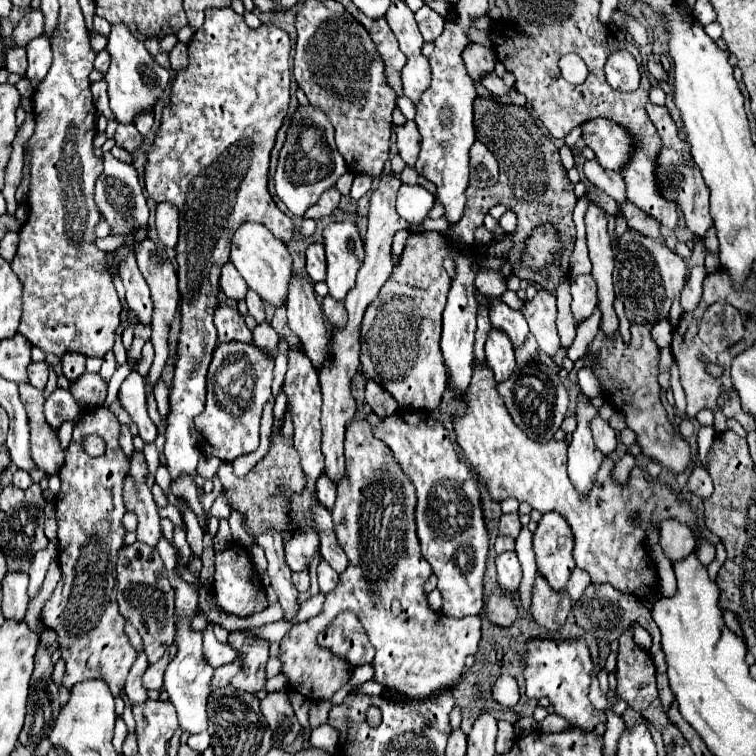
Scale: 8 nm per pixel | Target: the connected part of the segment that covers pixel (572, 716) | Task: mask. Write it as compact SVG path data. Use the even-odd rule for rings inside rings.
M532 639L526 651L526 671L524 671L526 695L532 699L548 697L560 717L564 717L574 729L590 733L598 723L606 721L606 715L602 711L596 711L588 699L592 669L594 665L584 639L568 639L568 641Z

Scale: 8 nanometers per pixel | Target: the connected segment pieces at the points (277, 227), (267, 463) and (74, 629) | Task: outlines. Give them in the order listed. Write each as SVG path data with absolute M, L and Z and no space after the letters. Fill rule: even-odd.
M222 7L222 9L206 9L206 21L204 25L194 33L192 41L188 43L188 59L190 65L186 71L176 73L176 81L172 85L172 95L170 95L170 105L164 109L162 113L162 125L158 129L158 135L154 139L152 149L148 151L148 165L146 165L146 191L148 195L156 201L168 201L172 205L178 207L180 211L180 239L176 245L176 263L178 263L178 291L180 291L180 313L182 313L182 327L180 327L180 337L178 337L178 353L176 353L176 365L174 365L174 379L172 379L172 387L170 387L170 411L168 411L168 419L166 419L166 445L164 445L164 455L168 459L168 469L172 479L178 479L180 473L188 473L188 475L196 475L196 463L200 457L200 449L198 449L198 441L196 441L196 429L194 429L194 417L202 413L204 409L204 399L206 399L206 371L212 359L212 351L214 345L218 345L218 333L216 333L216 325L214 325L214 311L220 303L220 271L222 267L230 261L230 247L232 247L232 237L234 237L234 229L238 229L242 223L260 223L264 225L276 239L288 243L294 237L294 223L288 215L284 215L270 191L268 191L268 169L270 169L270 153L274 149L276 143L276 135L278 129L284 123L284 115L288 111L290 105L290 37L286 31L274 27L274 25L260 25L258 29L250 29L244 23L244 17L234 13L232 7Z
M278 435L274 439L274 445L264 455L264 459L244 479L238 479L232 473L230 463L222 463L222 467L218 469L218 475L222 479L222 487L228 489L228 503L248 517L246 529L250 535L262 529L276 529L278 533L284 533L286 529L290 529L288 503L286 503L288 491L302 493L302 485L304 485L302 469L298 465L298 453L296 449L292 449L292 441L286 441L282 439L282 435ZM278 485L280 485L280 491L274 493Z
M106 407L86 409L86 413L82 415L82 421L74 425L74 435L66 449L66 461L62 465L62 471L58 473L62 481L62 489L56 499L58 541L60 541L58 561L62 569L62 581L60 581L62 591L54 591L50 601L42 609L46 627L58 633L62 659L66 661L66 673L64 673L62 683L70 689L74 683L102 677L110 685L110 691L114 693L114 697L120 695L126 675L136 659L136 651L124 633L124 617L120 615L118 605L116 605L114 561L116 561L118 549L124 545L124 533L126 533L122 527L122 517L126 513L124 503L122 503L122 481L126 473L130 471L130 459L124 455L118 439L120 439L120 421ZM88 435L98 435L106 441L106 453L102 457L90 457L84 451L82 441Z

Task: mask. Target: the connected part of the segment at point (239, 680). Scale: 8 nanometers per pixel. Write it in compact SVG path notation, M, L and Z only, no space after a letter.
M232 631L228 643L238 649L240 657L246 657L246 669L234 677L236 689L258 693L266 685L266 661L268 661L268 641L252 639L250 631Z

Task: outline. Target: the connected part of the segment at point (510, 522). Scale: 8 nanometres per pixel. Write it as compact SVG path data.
M510 513L510 515L502 515L500 523L498 523L498 533L504 537L512 537L516 539L520 535L520 521L518 521L518 513Z

